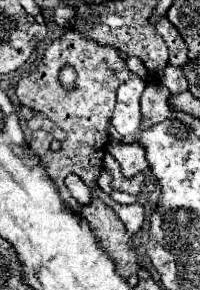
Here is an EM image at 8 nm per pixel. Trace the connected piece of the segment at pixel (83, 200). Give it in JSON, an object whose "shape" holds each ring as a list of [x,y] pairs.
{"shape":[[[68,175],[66,177],[66,187],[70,191],[70,195],[80,203],[80,205],[88,205],[92,201],[92,193],[90,189],[84,185],[84,182],[77,175]]]}

